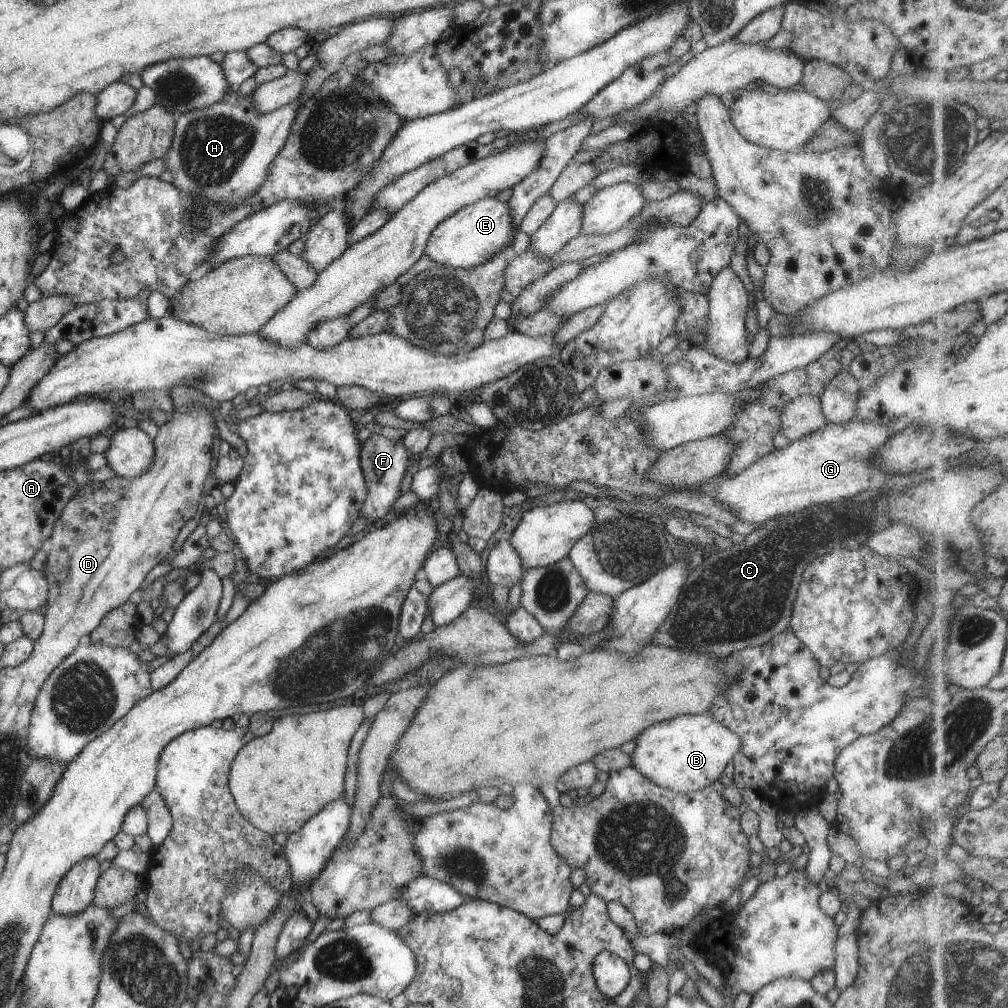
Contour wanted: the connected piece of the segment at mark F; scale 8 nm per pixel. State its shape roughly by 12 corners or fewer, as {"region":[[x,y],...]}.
{"region":[[377,430],[360,444],[367,496],[360,515],[371,524],[400,496],[412,454]]}

